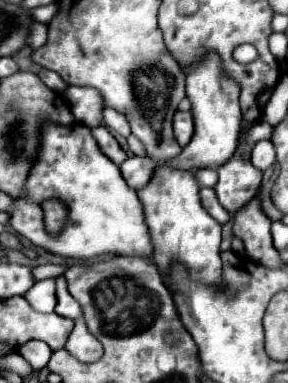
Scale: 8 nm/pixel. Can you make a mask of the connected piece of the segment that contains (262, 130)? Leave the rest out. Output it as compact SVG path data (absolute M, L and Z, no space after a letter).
M266 121L254 123L252 129L248 131L248 137L238 141L236 155L226 165L218 167L220 181L214 189L220 199L220 205L228 213L236 213L258 193L262 173L254 169L254 165L250 163L250 151L260 139L270 139L270 137L272 137L272 127Z

